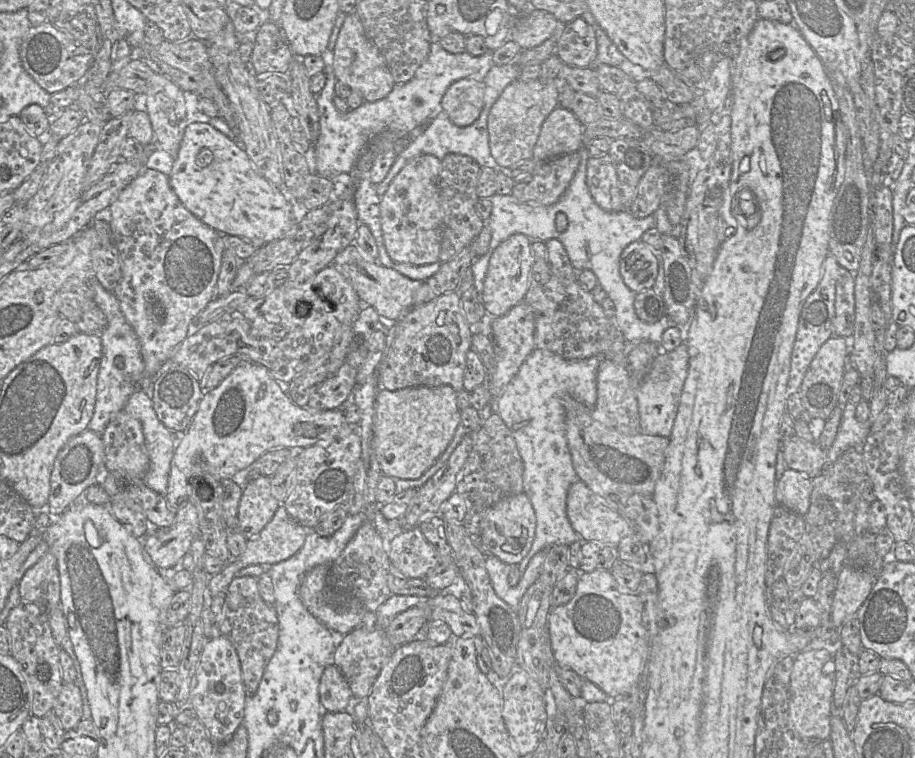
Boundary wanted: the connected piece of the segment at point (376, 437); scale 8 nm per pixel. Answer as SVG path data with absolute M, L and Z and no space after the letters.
M450 385L414 386L395 391L380 388L375 397L372 449L383 475L394 479L417 479L446 450L461 423L457 392Z

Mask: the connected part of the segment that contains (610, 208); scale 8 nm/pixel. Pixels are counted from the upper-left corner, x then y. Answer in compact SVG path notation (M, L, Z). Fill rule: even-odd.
M609 153L588 159L586 182L592 198L602 209L608 212L627 210Z

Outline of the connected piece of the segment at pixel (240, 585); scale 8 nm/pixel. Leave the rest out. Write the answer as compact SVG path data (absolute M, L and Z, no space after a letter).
M253 576L234 577L224 595L224 612L218 633L234 647L240 663L245 694L250 697L257 691L265 667L277 646L277 615L274 607L266 604L261 598L257 578Z

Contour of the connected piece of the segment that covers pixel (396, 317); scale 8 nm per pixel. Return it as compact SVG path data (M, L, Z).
M356 243L343 249L332 265L351 284L362 304L373 307L386 323L397 323L412 308L413 296L424 282L409 279L394 269L368 260Z

